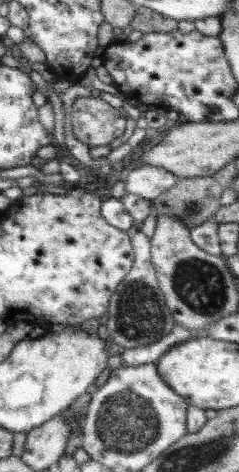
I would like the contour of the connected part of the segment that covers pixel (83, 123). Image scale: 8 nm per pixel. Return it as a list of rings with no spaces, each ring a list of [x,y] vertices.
[[[78,97],[69,111],[74,137],[90,148],[124,135],[127,118],[99,97]]]

